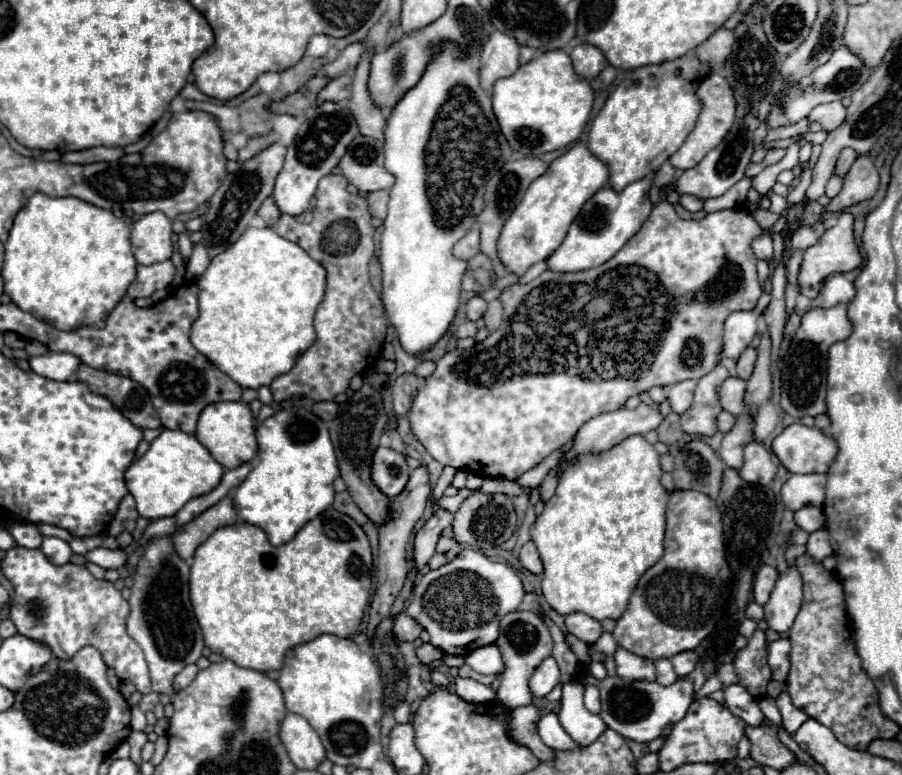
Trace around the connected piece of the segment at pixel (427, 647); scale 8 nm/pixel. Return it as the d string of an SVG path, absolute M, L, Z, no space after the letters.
M422 644L416 650L416 654L418 654L418 658L420 658L422 664L432 664L434 660L442 660L444 658L444 654L436 646L432 646L432 644Z

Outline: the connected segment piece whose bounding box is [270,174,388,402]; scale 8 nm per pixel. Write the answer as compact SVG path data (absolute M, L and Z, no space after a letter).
M330 174L318 184L314 218L310 224L302 224L294 216L284 214L274 226L282 238L296 242L328 272L326 296L314 318L318 338L288 374L278 376L270 384L276 402L292 394L304 394L312 400L334 400L350 388L352 376L362 374L378 358L386 338L388 318L380 296L370 286L368 266L374 258L374 226L370 222L372 216L368 214L366 202L348 192L348 180Z

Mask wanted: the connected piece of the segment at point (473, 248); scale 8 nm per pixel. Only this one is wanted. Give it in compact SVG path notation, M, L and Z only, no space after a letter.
M470 230L454 246L454 256L460 260L472 260L472 256L476 256L478 252L480 252L480 232L478 230Z

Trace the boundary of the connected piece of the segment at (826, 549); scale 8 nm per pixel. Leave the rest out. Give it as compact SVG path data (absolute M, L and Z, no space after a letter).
M816 530L810 534L808 544L806 544L806 554L812 556L816 562L822 562L826 556L832 556L832 546L828 542L828 532L826 530Z

